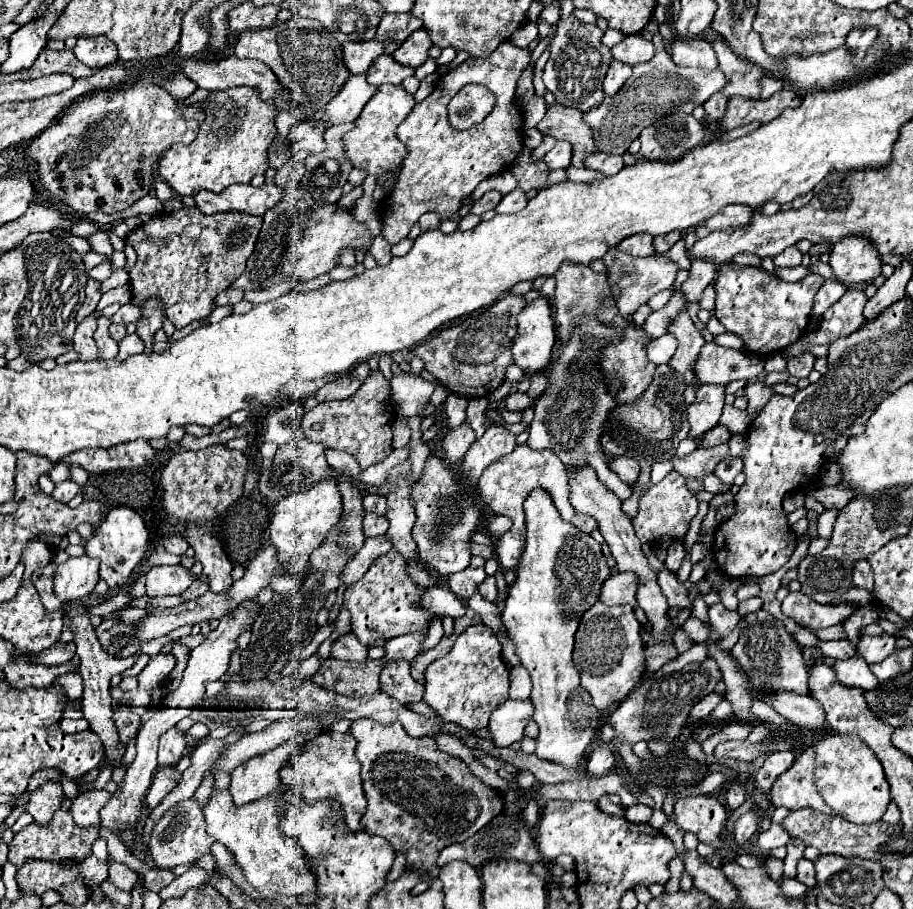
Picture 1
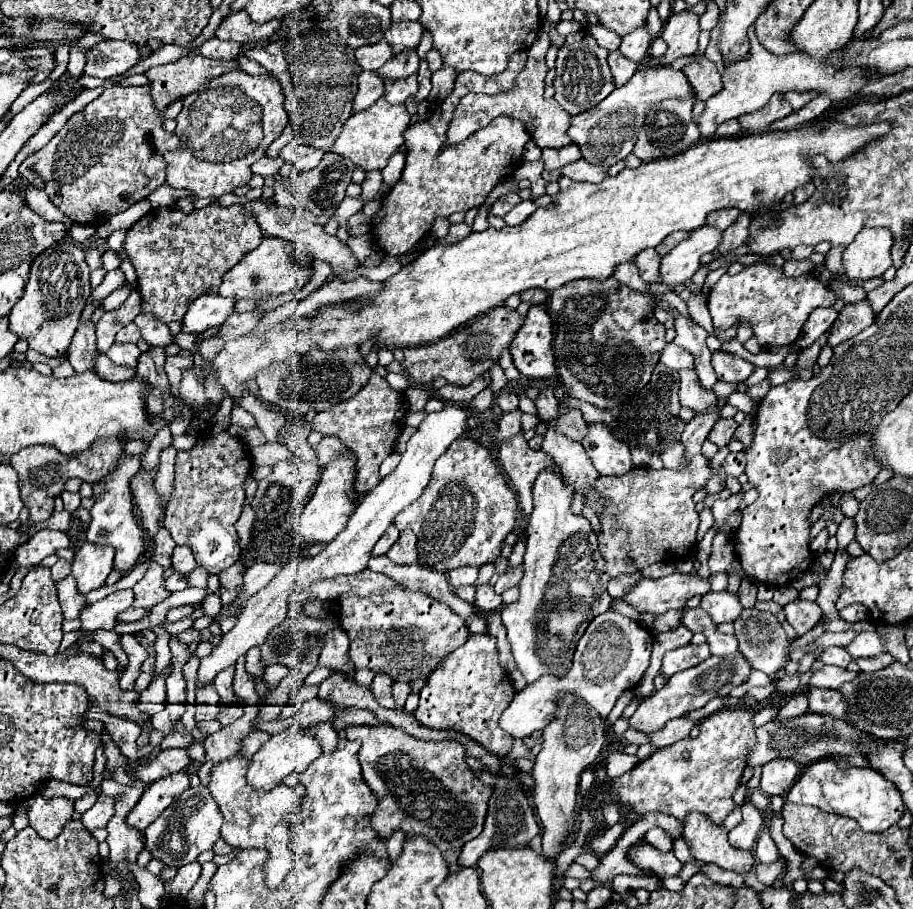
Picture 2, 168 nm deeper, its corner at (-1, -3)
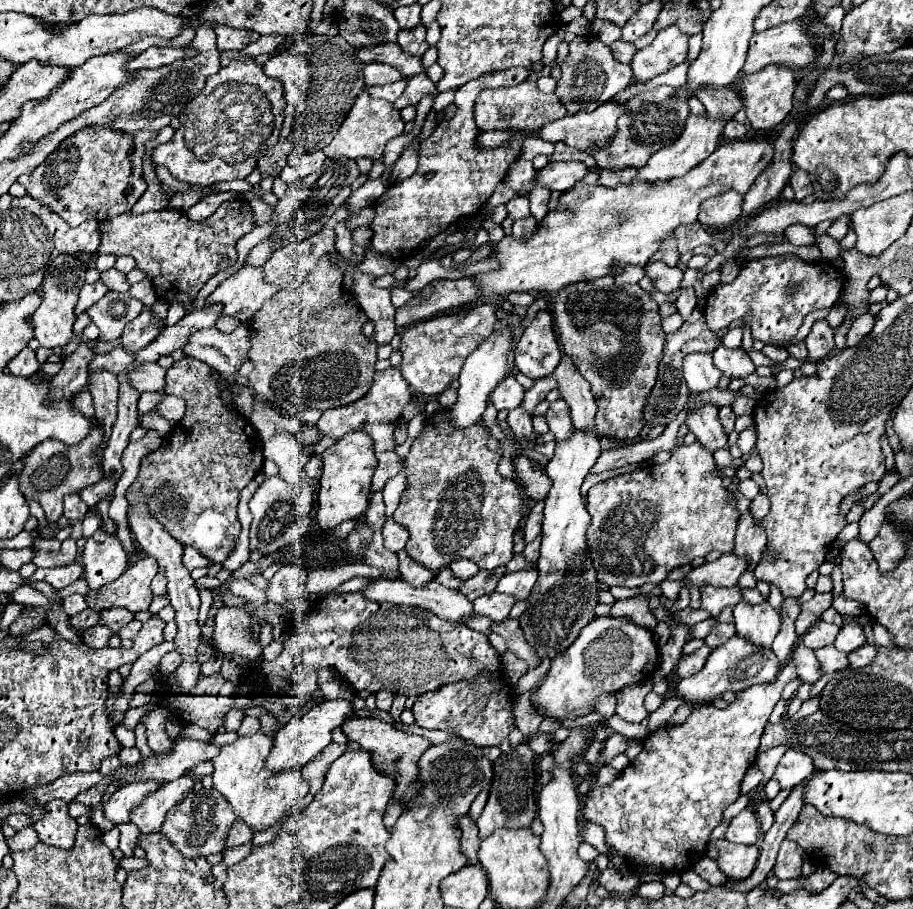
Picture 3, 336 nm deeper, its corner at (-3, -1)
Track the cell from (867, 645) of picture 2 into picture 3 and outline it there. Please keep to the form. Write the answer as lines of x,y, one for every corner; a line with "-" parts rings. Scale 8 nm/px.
846,623
840,633
836,635
836,641
834,641
834,647
844,651
844,653
852,653
854,649
862,647
864,645
864,629
858,625
858,623

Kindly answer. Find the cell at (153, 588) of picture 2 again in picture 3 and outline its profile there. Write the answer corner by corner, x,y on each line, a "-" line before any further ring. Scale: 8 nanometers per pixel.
152,557
138,559
126,573
122,573
116,581
100,587
88,589
86,603
88,609
104,611
112,607
124,607
132,613
148,611
152,603
150,581
158,573
158,563

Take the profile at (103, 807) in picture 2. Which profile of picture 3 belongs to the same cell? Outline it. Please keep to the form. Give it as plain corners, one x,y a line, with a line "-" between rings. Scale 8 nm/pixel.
136,781
136,783
126,783
122,785
108,803
104,803
104,815
114,821
116,825
128,823
130,813
134,807
142,803
144,797
148,797
152,791
156,791
162,783
160,781

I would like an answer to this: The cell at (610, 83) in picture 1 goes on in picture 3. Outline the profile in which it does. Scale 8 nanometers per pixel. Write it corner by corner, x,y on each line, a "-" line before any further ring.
614,41
612,45
610,45
610,49
612,49
612,53
614,53
614,57
620,61
620,63
630,63
632,61
632,55
636,53
636,47
632,45
632,43
626,43
626,41

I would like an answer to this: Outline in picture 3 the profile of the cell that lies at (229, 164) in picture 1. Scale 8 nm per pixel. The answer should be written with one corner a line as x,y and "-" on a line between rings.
252,57
234,59
228,67
206,79
204,89
180,113
180,129
168,143
154,149
152,161
156,165
164,165
176,181
198,187
210,187
220,181
246,179
246,175
256,169
256,159
262,155
262,151
278,141
284,107
286,99
280,81
268,77

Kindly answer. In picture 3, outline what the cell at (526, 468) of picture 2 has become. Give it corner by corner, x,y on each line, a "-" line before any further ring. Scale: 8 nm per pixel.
516,407
514,411
508,413
508,425
512,427
514,437
522,439
522,437
532,437
532,415
526,413
522,407

